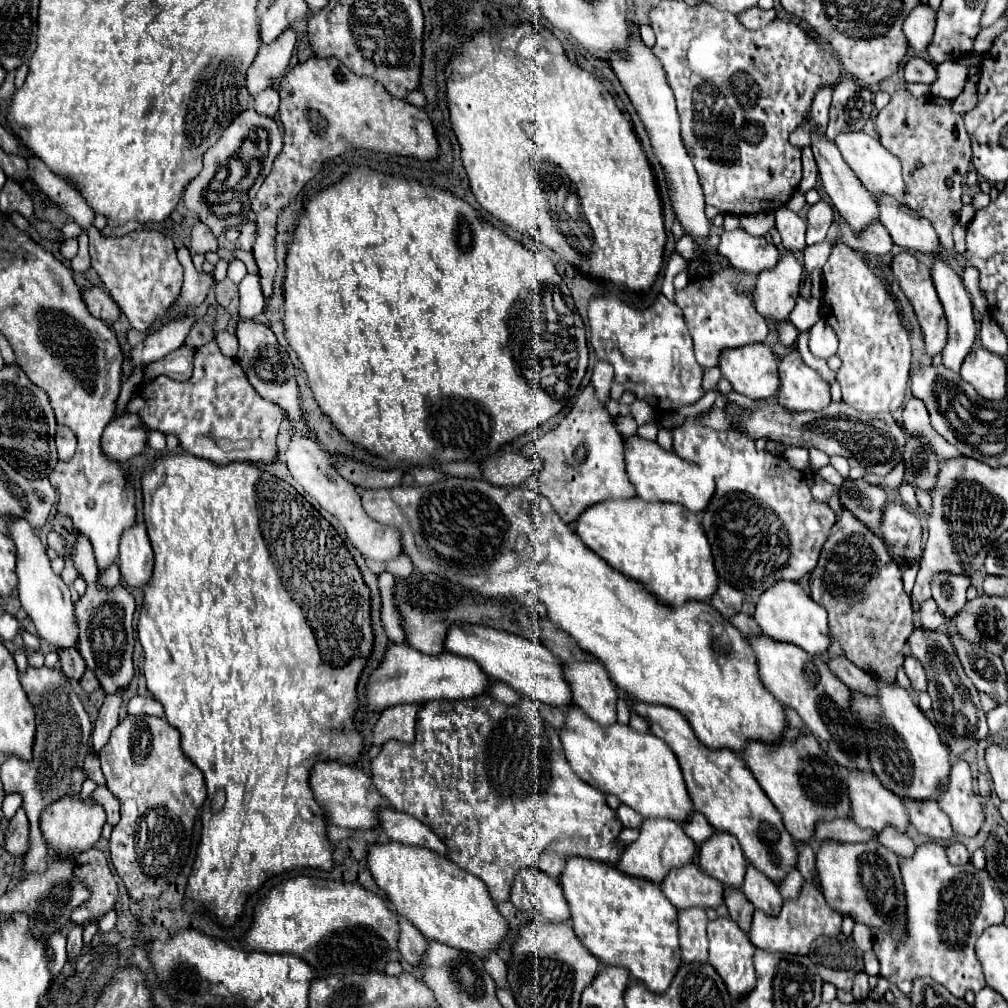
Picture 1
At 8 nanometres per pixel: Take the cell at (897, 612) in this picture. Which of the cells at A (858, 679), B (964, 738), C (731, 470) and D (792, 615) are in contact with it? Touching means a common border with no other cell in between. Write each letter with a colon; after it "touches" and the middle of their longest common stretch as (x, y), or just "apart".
A: touches (856, 665)
B: touches (908, 637)
C: touches (823, 543)
D: touches (826, 613)

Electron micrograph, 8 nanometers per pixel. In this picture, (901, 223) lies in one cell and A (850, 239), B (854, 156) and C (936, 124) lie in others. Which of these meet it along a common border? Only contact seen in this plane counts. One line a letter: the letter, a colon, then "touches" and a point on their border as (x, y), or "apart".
A: touches (886, 230)
B: touches (891, 197)
C: touches (930, 223)

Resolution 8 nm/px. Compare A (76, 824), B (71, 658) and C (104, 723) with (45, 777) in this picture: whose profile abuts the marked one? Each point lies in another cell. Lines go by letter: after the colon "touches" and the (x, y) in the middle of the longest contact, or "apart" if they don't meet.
A: touches (42, 812)
B: touches (65, 675)
C: touches (91, 737)

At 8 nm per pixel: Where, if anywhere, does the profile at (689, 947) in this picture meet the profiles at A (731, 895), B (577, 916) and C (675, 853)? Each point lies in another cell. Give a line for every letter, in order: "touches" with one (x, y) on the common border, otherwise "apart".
A: apart
B: touches (678, 936)
C: apart

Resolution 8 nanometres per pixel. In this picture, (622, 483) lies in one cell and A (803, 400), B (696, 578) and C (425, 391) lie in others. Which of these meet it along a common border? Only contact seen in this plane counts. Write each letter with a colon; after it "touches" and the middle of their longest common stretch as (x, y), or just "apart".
A: apart
B: touches (600, 502)
C: touches (570, 403)

